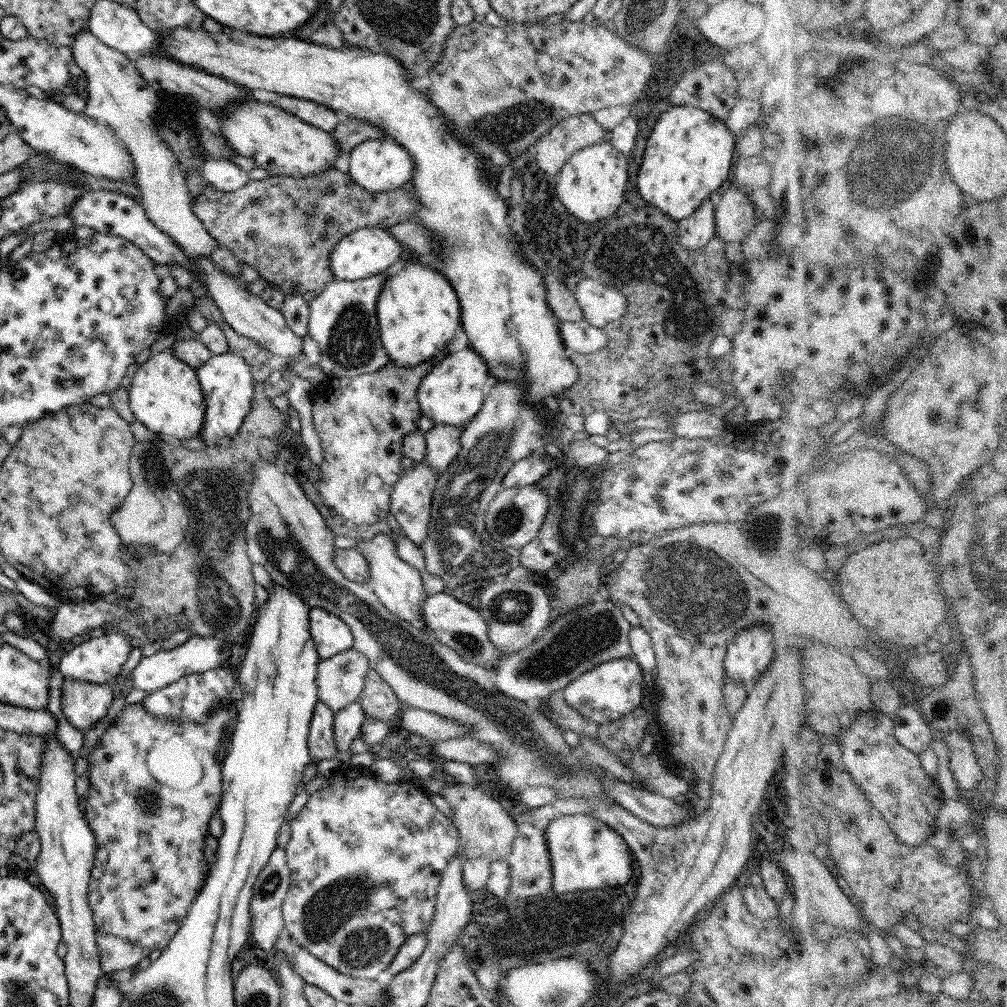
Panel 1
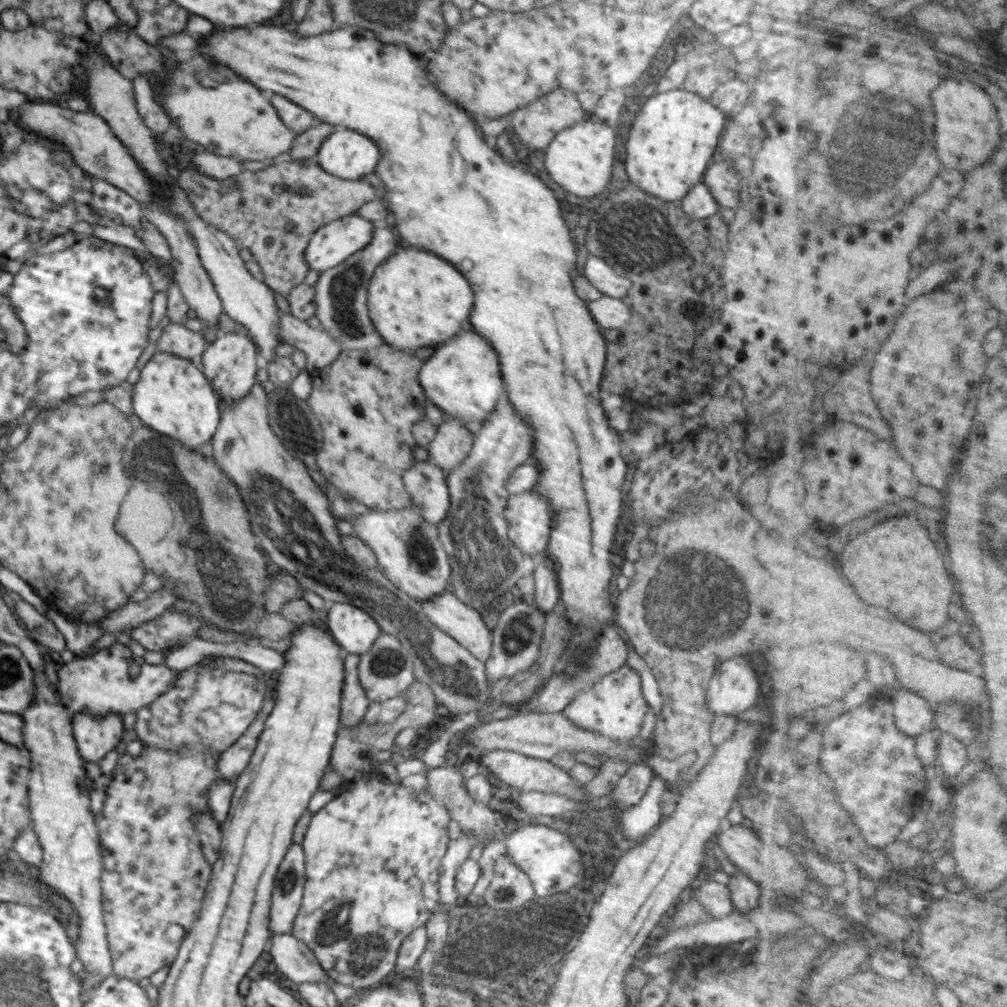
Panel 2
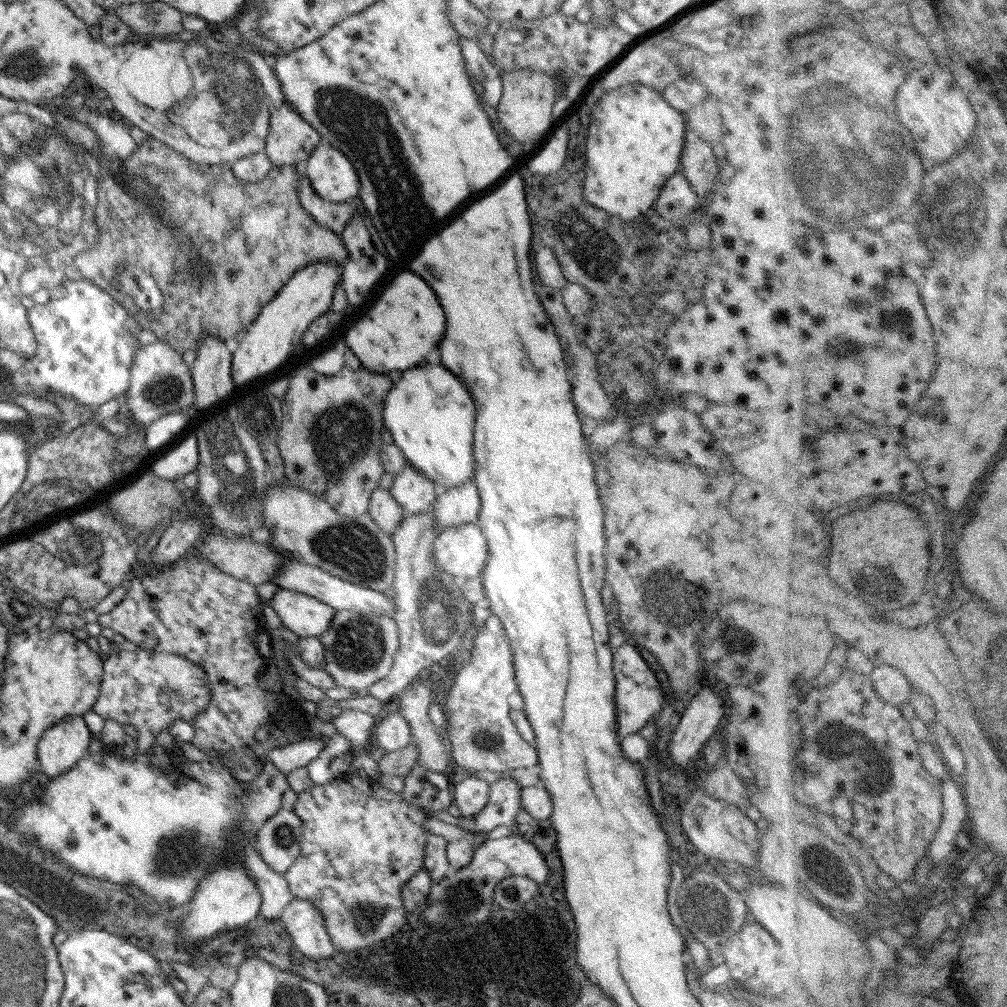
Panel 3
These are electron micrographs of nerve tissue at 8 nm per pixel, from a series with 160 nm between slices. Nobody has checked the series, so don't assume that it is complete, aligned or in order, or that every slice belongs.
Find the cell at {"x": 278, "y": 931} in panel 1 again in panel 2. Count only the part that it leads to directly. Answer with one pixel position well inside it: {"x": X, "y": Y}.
{"x": 288, "y": 891}

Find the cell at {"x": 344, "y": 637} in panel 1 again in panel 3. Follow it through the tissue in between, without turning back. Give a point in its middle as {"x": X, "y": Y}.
{"x": 306, "y": 617}

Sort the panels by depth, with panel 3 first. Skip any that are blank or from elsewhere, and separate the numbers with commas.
3, 2, 1

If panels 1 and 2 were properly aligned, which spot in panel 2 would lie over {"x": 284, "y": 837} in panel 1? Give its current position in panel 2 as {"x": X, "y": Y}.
{"x": 295, "y": 845}

